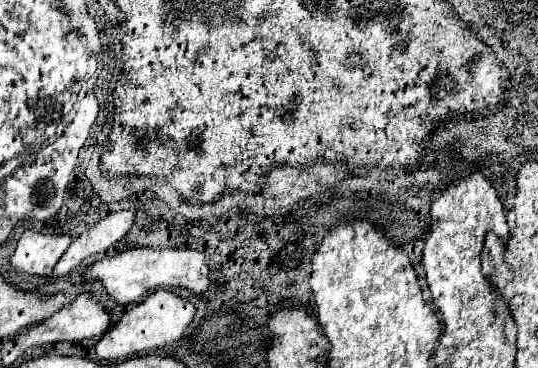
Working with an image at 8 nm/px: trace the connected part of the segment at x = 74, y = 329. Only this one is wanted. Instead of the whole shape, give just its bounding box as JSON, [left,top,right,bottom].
[37,293,111,343]

